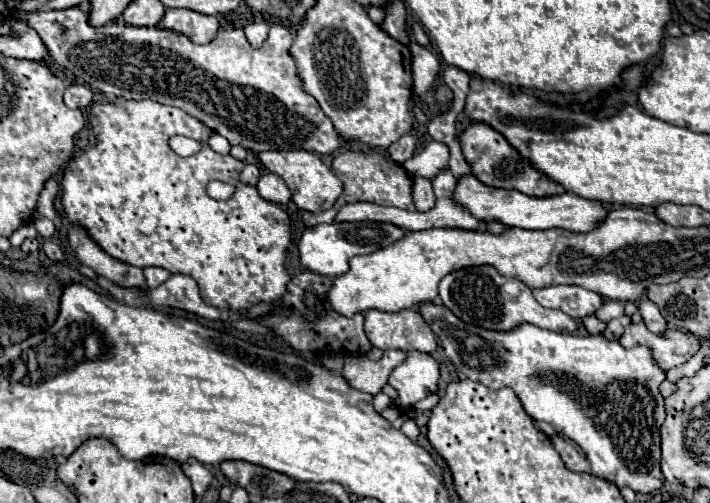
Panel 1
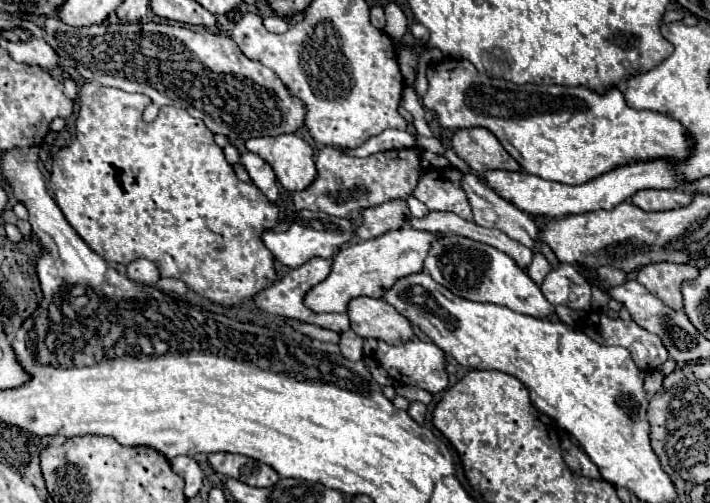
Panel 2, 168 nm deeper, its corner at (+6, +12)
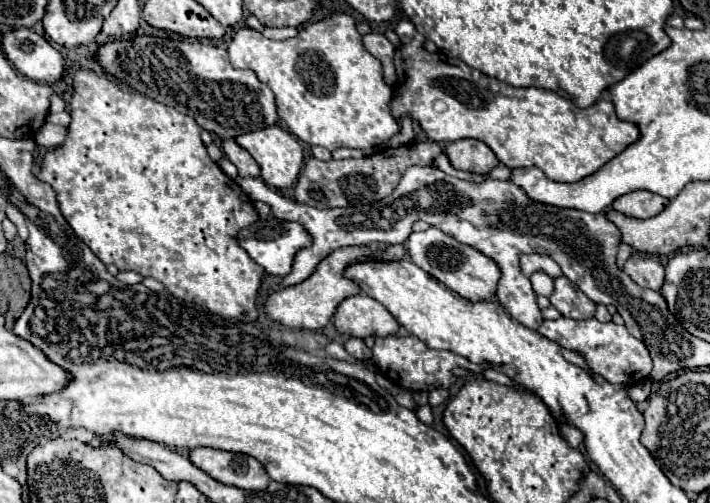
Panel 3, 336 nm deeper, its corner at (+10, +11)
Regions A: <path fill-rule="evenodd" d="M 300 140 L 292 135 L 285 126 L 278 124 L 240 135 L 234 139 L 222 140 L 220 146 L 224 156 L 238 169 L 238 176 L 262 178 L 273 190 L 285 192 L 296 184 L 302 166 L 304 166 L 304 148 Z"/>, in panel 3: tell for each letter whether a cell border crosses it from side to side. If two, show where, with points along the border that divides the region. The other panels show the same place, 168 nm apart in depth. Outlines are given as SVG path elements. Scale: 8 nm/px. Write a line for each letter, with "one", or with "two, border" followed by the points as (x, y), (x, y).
A: two, border (235, 142), (242, 146), (256, 162), (260, 168), (260, 177)

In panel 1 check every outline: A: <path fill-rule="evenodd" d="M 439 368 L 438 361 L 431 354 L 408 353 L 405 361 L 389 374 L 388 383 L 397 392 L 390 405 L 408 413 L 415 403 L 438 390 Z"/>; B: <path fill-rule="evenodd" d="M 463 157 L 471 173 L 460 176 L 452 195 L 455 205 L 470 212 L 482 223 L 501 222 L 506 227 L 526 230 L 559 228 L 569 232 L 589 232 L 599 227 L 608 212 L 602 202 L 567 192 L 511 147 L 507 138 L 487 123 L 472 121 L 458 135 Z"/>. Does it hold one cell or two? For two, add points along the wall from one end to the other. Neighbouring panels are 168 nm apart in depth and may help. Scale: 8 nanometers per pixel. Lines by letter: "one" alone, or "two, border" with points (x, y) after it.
A: one
B: two, border (471, 173), (491, 187), (518, 189), (532, 196), (546, 197), (566, 191)

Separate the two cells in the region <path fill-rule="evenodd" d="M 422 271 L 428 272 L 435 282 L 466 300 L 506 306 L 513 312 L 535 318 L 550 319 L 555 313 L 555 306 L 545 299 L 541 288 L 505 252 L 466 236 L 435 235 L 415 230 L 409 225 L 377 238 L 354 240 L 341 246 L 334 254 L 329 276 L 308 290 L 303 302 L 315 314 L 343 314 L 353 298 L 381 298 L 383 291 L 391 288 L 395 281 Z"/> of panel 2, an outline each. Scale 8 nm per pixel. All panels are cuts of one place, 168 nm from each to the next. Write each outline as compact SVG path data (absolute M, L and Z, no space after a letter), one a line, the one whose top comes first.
M406 225L404 228L392 230L377 238L354 240L341 246L334 254L329 276L305 293L303 298L305 306L315 314L343 314L346 313L349 301L353 298L383 297L383 291L391 288L395 281L409 274L424 271L424 261L435 238L436 235L432 232L415 230Z
M436 235L425 258L424 271L428 272L435 282L460 298L506 306L513 312L535 318L550 319L554 316L555 306L545 299L541 288L529 278L526 271L514 264L512 258L497 248L489 247L489 244L471 240L466 236Z

